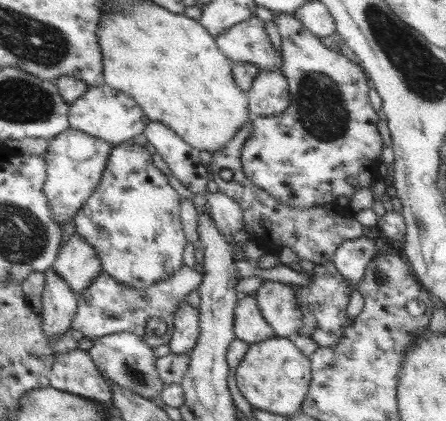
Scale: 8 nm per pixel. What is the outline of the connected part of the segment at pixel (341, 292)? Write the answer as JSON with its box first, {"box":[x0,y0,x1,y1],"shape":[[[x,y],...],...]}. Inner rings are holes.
{"box":[295,261,355,349],"shape":[[[332,261],[316,264],[312,271],[316,277],[314,282],[305,287],[296,288],[295,296],[298,297],[301,304],[307,305],[317,321],[310,337],[318,347],[331,349],[336,347],[340,339],[343,338],[345,328],[348,328],[355,321],[355,319],[348,318],[348,302],[350,302],[350,294],[353,290],[348,288],[343,274]]]}

